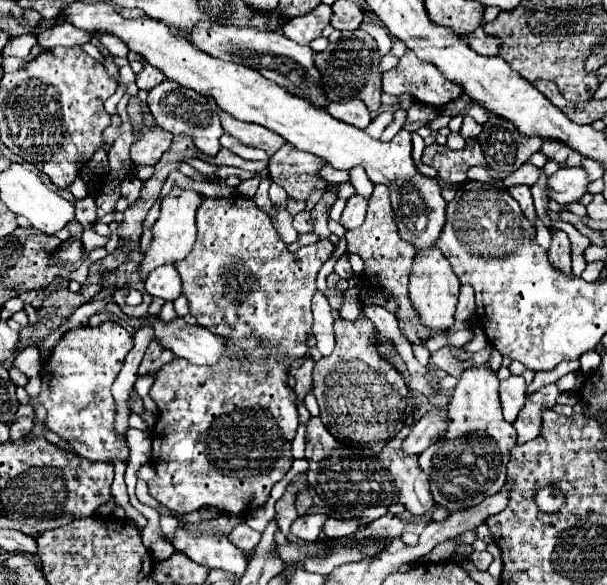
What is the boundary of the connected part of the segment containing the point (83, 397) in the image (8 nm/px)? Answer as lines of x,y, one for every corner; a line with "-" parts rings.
102,322
96,328
82,326
62,336
42,368
42,392
32,402
48,410
48,428
66,440
82,458
100,462
128,460
128,446
114,432
116,410
110,388
132,346
132,334
116,322

